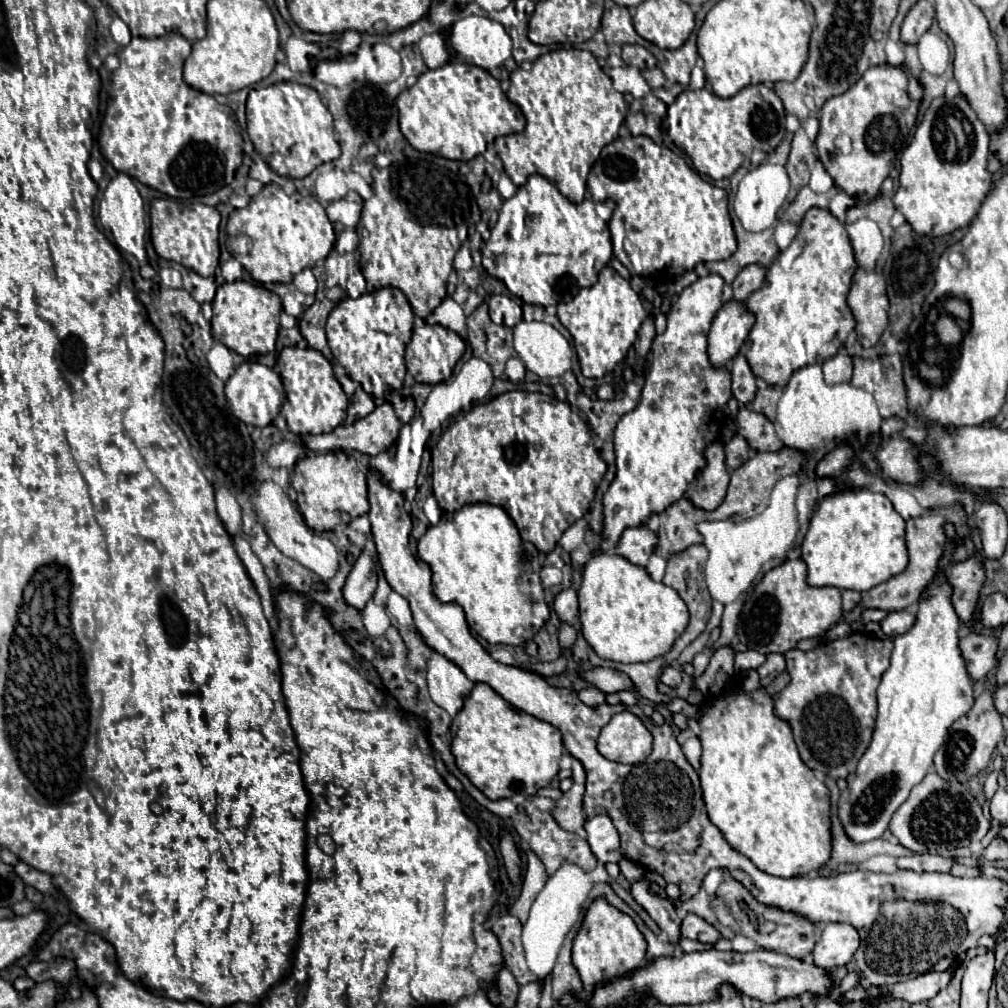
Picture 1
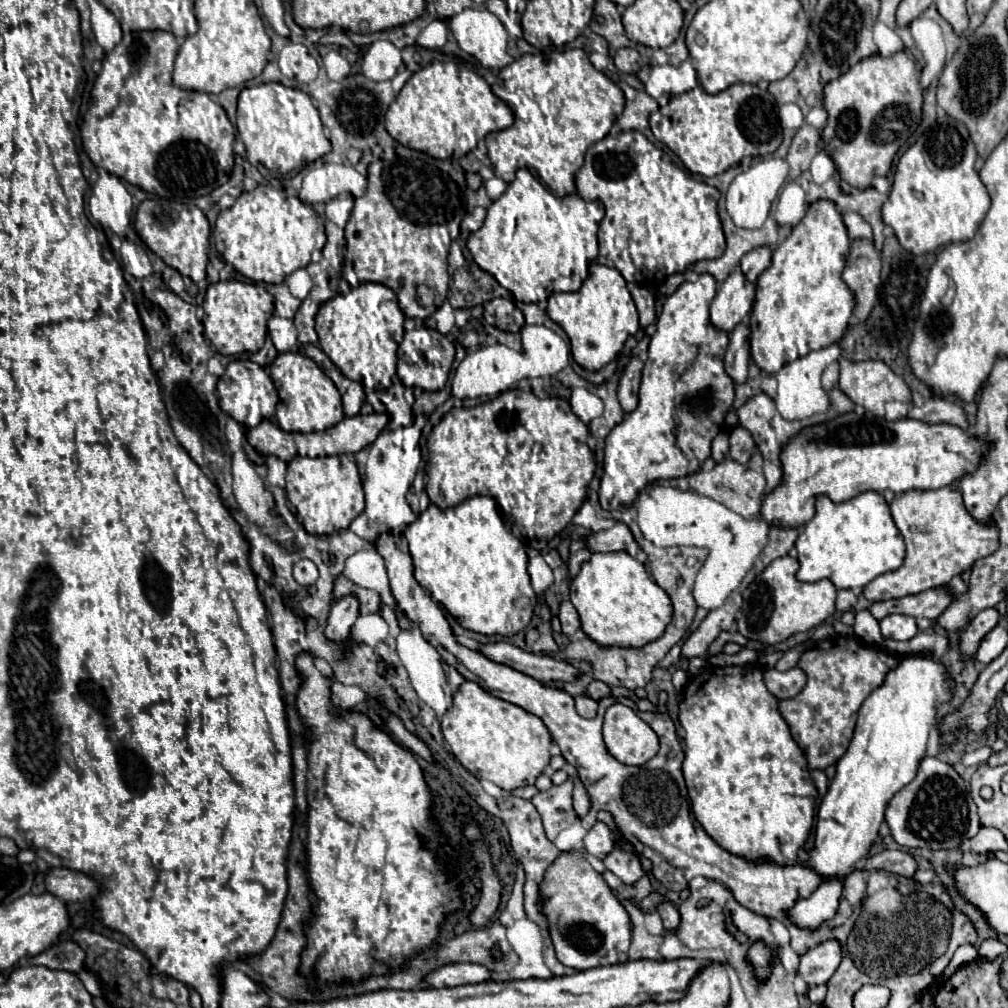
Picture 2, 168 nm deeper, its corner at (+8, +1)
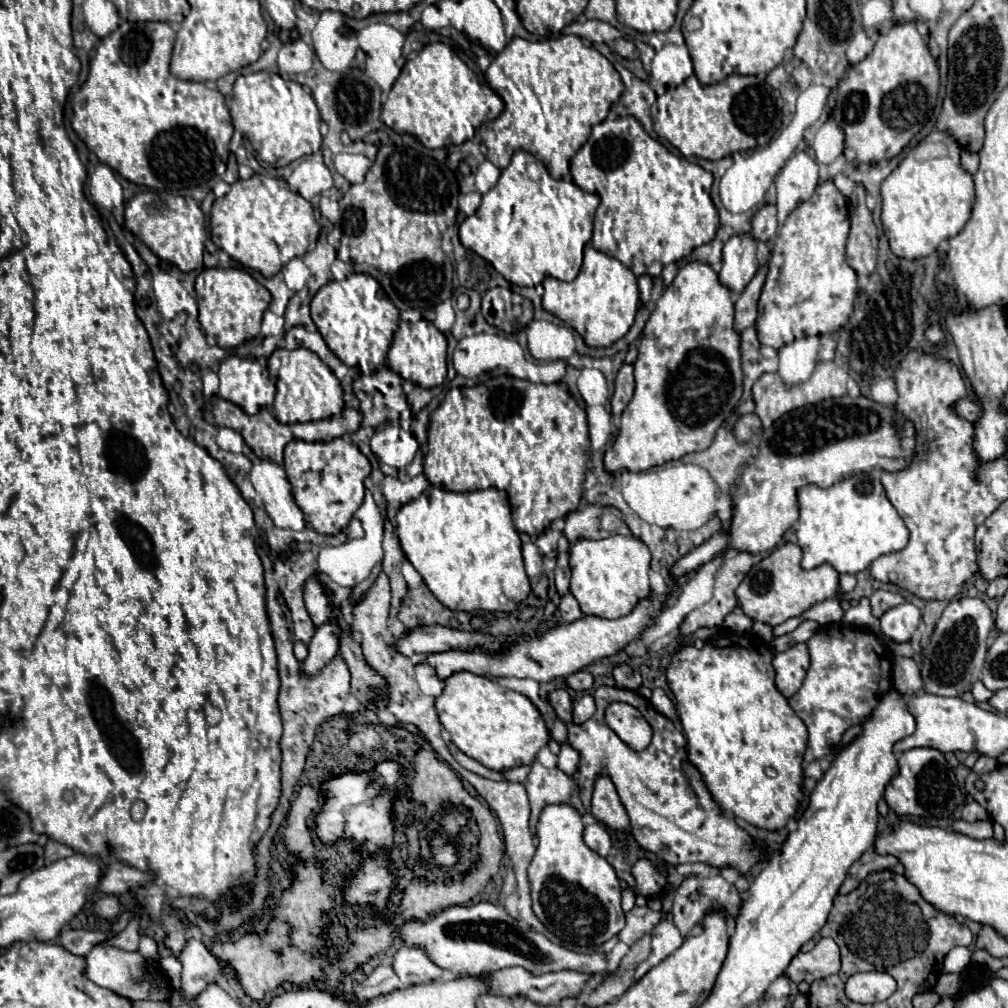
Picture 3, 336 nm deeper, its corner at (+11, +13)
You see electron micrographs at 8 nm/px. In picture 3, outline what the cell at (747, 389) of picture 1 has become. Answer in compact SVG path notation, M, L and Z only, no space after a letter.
M770 254L766 256L764 264L758 268L756 276L748 282L748 286L742 290L742 296L738 298L736 302L736 320L734 320L734 328L736 332L742 332L744 328L748 326L754 326L756 322L756 304L758 304L758 298L760 298L760 290L764 286L764 280L766 280L766 268L768 268L768 260L770 260Z

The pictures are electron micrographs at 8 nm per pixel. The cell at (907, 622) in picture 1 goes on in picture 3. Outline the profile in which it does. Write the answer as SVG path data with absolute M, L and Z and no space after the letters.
M904 602L882 614L880 634L894 644L904 644L910 642L912 634L918 628L918 622L920 622L920 610L914 604Z

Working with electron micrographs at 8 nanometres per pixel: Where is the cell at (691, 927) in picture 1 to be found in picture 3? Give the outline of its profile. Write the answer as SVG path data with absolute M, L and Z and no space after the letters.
M640 858L632 866L632 876L636 880L634 894L644 898L656 898L662 894L662 888L666 884L666 876L646 858Z

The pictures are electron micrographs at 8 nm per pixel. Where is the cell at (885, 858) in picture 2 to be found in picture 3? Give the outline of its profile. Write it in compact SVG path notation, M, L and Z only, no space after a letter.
M870 848L868 852L864 852L864 854L852 864L852 868L850 868L850 872L848 872L848 876L846 876L846 880L842 882L842 886L840 886L838 892L840 892L840 894L848 894L848 892L852 892L854 888L858 888L858 884L860 884L868 874L872 874L872 872L882 872L882 870L894 866L894 864L898 864L898 860L896 860L894 856L880 856L874 848Z

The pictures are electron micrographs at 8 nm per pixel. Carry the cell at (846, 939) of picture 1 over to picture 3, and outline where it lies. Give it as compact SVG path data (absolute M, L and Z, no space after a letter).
M822 938L810 952L796 954L786 970L786 976L800 984L806 980L812 984L814 980L832 976L840 970L840 950L832 938Z

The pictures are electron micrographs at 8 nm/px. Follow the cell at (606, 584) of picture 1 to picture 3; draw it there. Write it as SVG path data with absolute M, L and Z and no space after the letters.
M610 536L602 540L580 538L570 548L570 592L584 614L600 618L622 618L634 610L640 598L650 596L650 550L644 542L628 536Z

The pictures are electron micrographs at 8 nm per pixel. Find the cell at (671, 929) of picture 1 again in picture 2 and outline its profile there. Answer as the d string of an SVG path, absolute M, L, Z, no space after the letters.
M615 846L615 850L603 860L603 864L609 872L613 872L617 878L621 878L629 886L637 884L639 878L645 874L637 856L631 854L631 852L621 850L619 846Z

